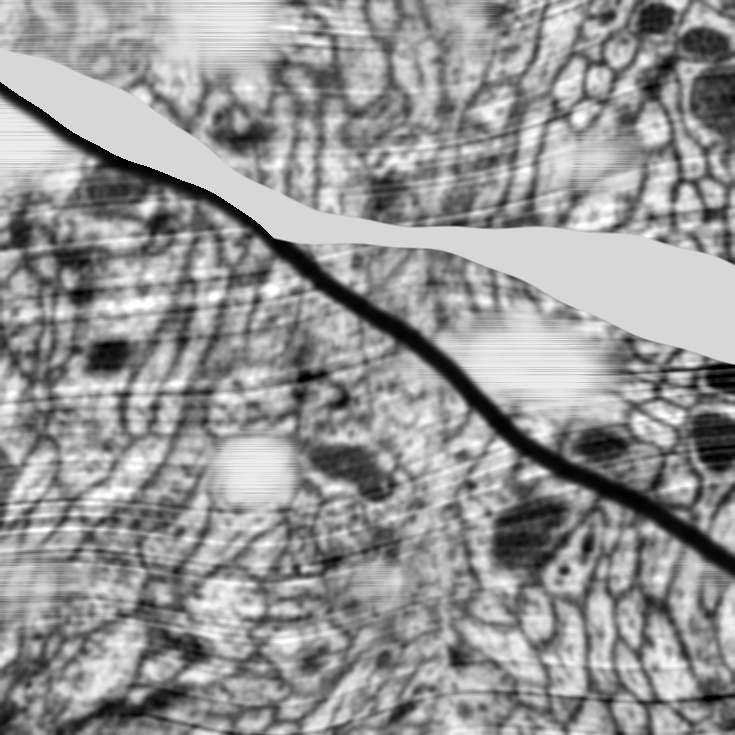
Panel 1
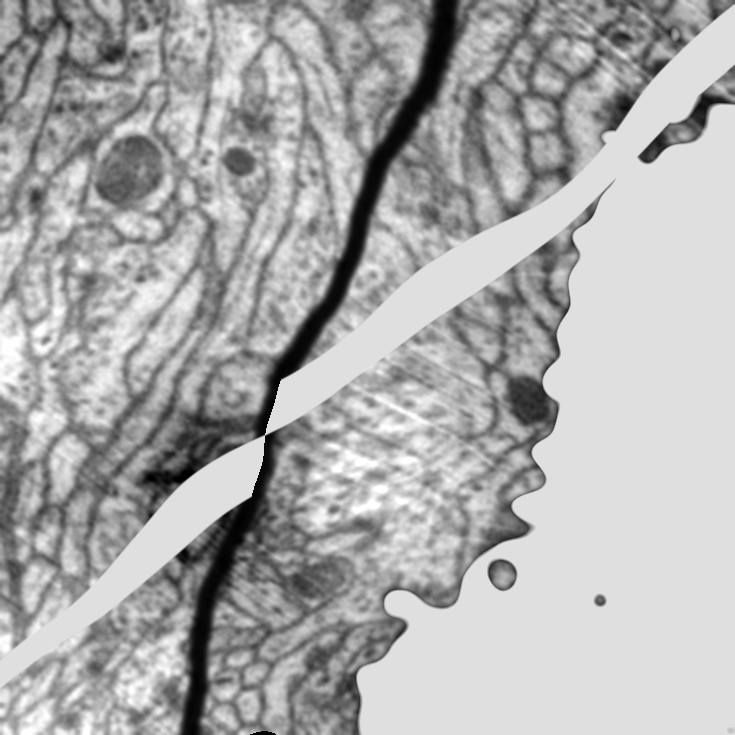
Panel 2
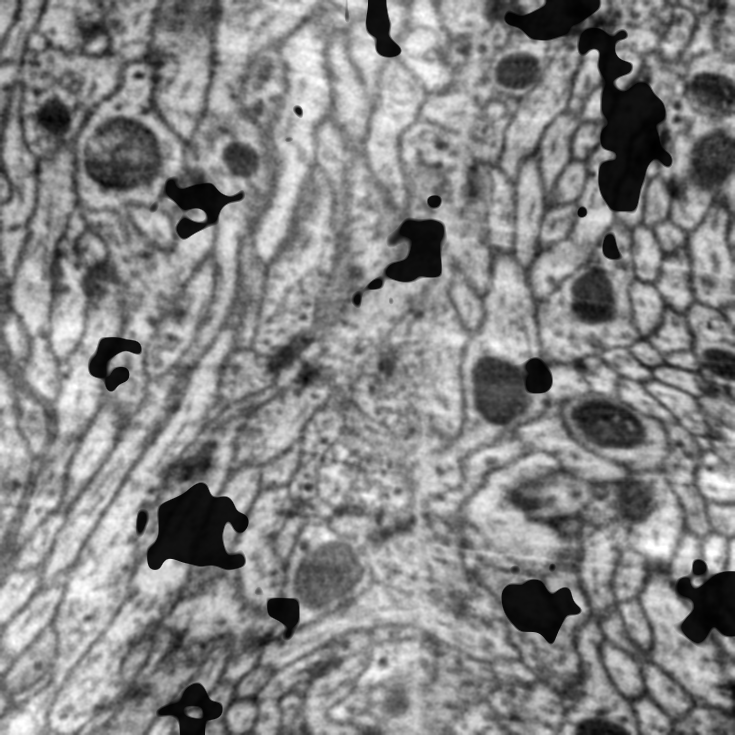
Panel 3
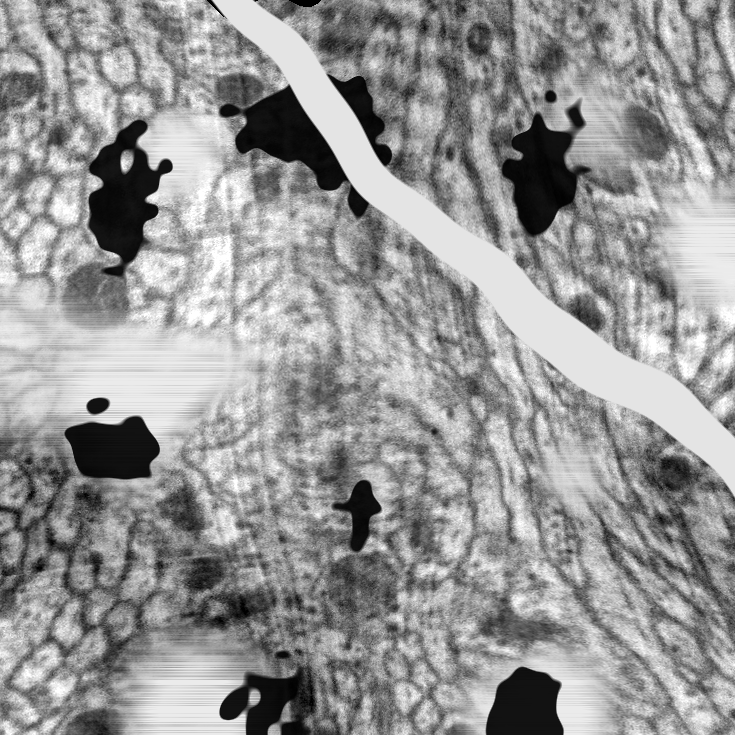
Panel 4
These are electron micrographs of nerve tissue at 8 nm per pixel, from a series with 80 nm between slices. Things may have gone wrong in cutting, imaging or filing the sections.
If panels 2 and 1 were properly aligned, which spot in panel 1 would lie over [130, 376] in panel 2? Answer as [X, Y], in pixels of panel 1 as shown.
[128, 405]

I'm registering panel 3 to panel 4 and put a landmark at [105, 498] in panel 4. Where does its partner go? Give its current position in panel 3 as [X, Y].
[613, 492]

